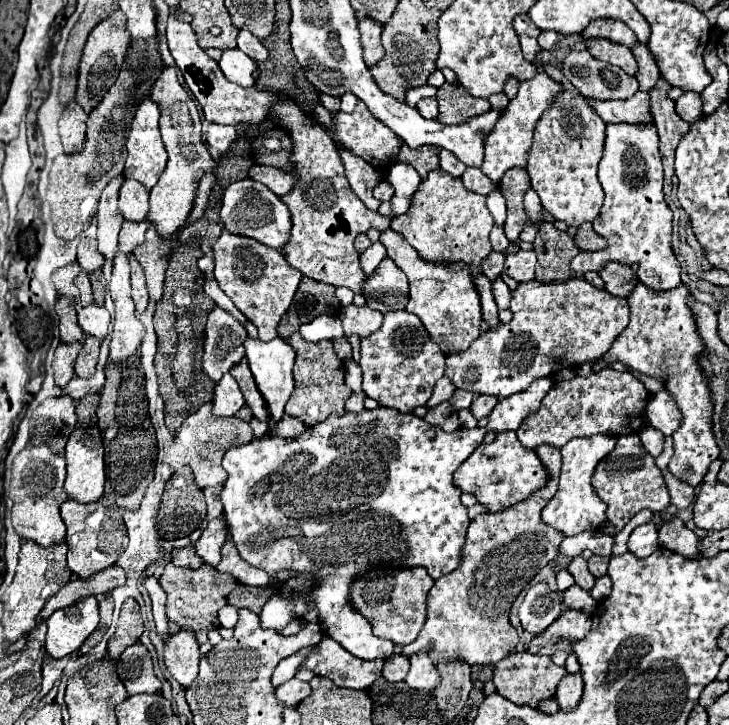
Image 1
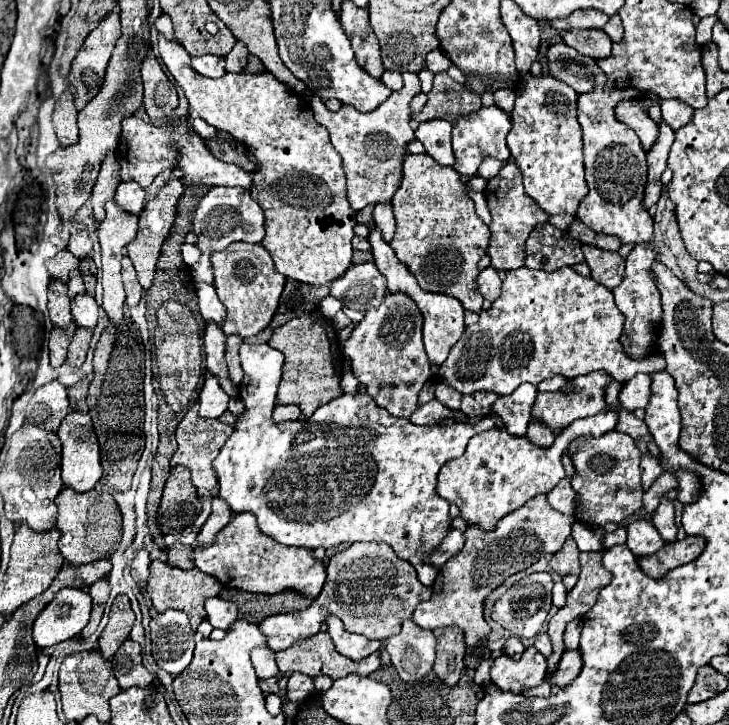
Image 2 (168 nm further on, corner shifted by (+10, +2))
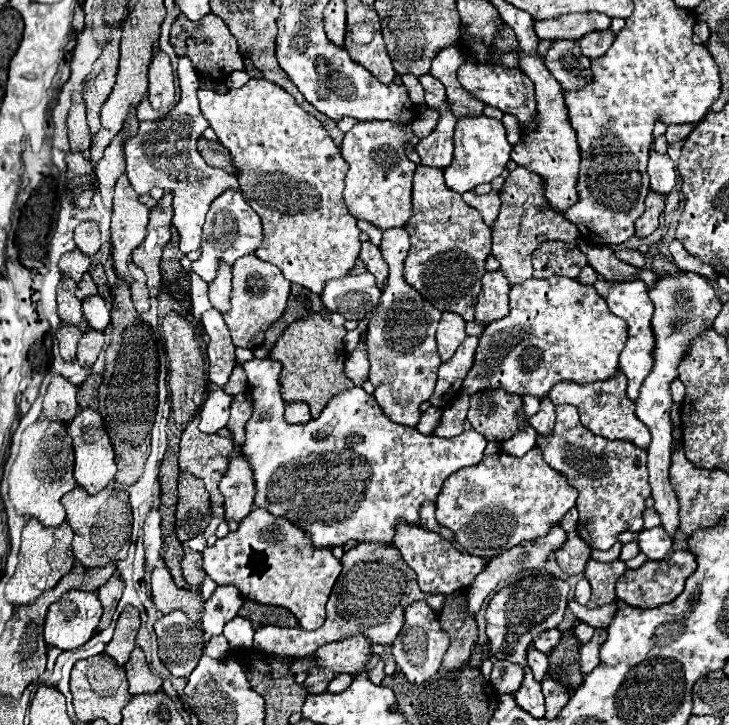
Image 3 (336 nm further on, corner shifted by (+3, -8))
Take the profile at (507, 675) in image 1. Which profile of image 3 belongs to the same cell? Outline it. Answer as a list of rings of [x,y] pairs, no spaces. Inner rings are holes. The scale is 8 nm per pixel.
[[[530,648],[526,660],[528,660],[528,666],[532,668],[532,674],[534,674],[536,682],[542,682],[542,680],[546,678],[546,674],[548,674],[548,668],[550,668],[548,656],[542,654],[542,652],[536,650],[536,648]]]

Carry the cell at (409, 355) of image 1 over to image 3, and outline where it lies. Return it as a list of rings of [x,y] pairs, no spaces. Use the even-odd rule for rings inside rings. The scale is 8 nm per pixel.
[[[392,228],[384,232],[380,250],[390,266],[388,286],[382,292],[380,306],[372,312],[366,330],[366,350],[370,360],[370,382],[374,384],[374,398],[382,406],[384,414],[398,424],[414,428],[420,420],[420,404],[426,402],[436,386],[436,374],[440,368],[440,356],[436,350],[436,326],[440,310],[426,302],[412,286],[402,280],[402,262],[410,248],[408,232],[404,228]]]

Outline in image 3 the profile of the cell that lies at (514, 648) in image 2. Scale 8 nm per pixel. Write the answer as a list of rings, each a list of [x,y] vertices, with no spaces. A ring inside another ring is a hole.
[[[496,660],[494,670],[490,676],[492,686],[500,694],[514,694],[520,688],[520,682],[524,678],[524,668],[516,666],[514,662],[508,660]]]

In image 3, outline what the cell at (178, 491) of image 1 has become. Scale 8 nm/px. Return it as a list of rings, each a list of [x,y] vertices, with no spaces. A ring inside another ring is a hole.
[[[190,472],[178,476],[178,506],[176,506],[176,534],[184,544],[202,534],[210,524],[210,496],[200,478]]]

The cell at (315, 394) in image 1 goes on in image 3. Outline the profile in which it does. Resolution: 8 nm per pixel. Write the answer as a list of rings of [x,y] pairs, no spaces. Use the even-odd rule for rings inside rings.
[[[310,314],[294,324],[290,324],[284,334],[278,338],[274,348],[270,350],[270,358],[278,360],[282,364],[280,384],[282,384],[282,398],[284,402],[306,402],[310,406],[312,418],[318,418],[324,406],[330,402],[336,392],[348,390],[354,386],[346,374],[344,374],[344,358],[346,350],[342,344],[342,338],[346,334],[346,328],[336,328],[328,314]]]

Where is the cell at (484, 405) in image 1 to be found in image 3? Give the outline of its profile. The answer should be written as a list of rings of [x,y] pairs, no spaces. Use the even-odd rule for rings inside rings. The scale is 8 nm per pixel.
[[[484,390],[470,396],[468,420],[476,432],[486,440],[504,442],[518,430],[516,410],[522,406],[522,398],[506,394],[504,390]]]

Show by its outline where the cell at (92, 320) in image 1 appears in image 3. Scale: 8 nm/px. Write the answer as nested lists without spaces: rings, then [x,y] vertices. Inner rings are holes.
[[[88,296],[82,302],[82,312],[84,312],[84,320],[94,330],[102,332],[110,324],[110,310],[106,306],[106,300],[100,296]]]

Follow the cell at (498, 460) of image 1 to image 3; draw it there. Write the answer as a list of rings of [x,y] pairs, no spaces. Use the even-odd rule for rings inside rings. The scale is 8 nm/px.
[[[534,446],[528,454],[520,458],[504,452],[496,452],[492,456],[484,456],[482,462],[474,466],[468,466],[450,474],[450,478],[444,482],[436,498],[436,520],[440,526],[446,526],[454,532],[456,542],[468,554],[474,554],[480,558],[492,558],[520,544],[522,540],[534,540],[548,534],[548,530],[554,524],[558,524],[562,516],[574,506],[574,502],[576,502],[576,490],[568,484],[568,480],[558,470],[552,470],[544,462],[540,448]]]

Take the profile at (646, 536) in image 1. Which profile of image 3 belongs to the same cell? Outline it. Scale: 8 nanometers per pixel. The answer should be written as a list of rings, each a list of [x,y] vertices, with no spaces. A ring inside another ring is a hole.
[[[658,526],[650,530],[642,530],[638,534],[638,546],[648,560],[664,560],[672,548],[672,538],[670,534],[664,532],[662,526]]]

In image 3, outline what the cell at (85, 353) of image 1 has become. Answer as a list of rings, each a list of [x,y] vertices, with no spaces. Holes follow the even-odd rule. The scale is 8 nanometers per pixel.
[[[88,330],[78,342],[78,356],[76,356],[78,364],[82,368],[90,368],[96,362],[102,344],[104,344],[104,334],[98,330]]]

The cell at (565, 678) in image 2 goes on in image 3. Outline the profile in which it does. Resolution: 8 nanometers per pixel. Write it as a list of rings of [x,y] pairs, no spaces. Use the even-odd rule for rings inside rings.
[[[598,628],[596,634],[594,634],[594,638],[592,638],[588,644],[580,646],[580,650],[578,650],[580,674],[588,676],[588,674],[598,666],[598,662],[600,662],[600,658],[598,658],[598,648],[600,648],[600,644],[602,644],[604,640],[606,640],[606,630],[604,630],[604,628]]]

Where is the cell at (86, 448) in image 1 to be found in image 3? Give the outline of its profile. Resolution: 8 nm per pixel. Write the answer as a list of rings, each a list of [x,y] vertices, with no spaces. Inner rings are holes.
[[[80,410],[74,416],[74,420],[66,426],[66,430],[68,430],[68,436],[74,442],[74,456],[76,456],[76,462],[74,462],[74,480],[88,494],[98,494],[116,476],[114,448],[112,448],[110,438],[108,438],[108,434],[104,430],[102,416],[96,410]]]

